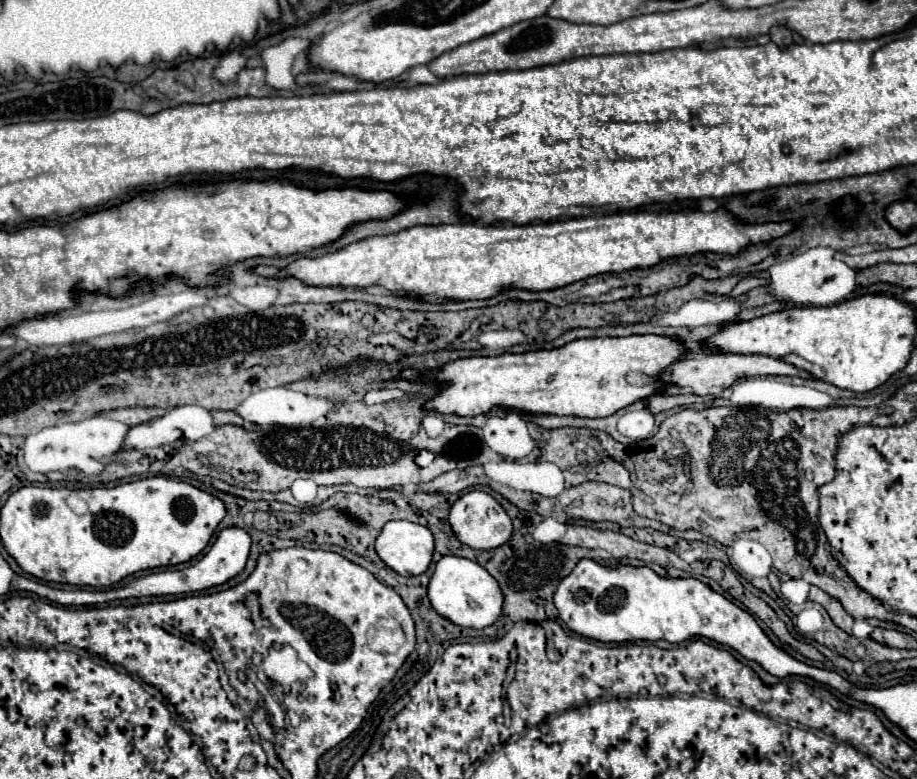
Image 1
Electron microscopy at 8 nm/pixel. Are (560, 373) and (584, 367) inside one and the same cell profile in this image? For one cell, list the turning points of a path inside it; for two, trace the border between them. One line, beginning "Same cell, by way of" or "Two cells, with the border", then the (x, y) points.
Same cell, by way of (572, 363)

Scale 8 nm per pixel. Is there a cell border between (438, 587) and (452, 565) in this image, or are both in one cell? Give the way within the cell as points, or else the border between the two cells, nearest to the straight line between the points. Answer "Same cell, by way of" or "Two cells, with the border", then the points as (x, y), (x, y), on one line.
Same cell, by way of (441, 576)

